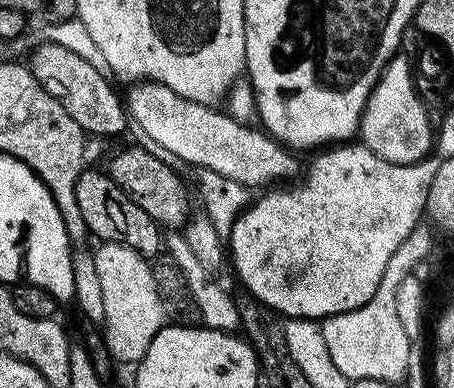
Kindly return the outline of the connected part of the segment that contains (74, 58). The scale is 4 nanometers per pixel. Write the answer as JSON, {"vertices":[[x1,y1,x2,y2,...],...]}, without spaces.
{"vertices":[[40,45,32,53,30,68,32,74,38,79,38,83,42,83,42,87,50,91,50,95,54,95,54,99,58,99,62,107,66,107,66,115,70,115,70,119,74,119,74,123,78,123,78,127,82,127,85,134,97,133,100,137,114,137,130,125,130,116,121,94,119,97,112,90,111,83,82,54,75,53,64,45]]}

